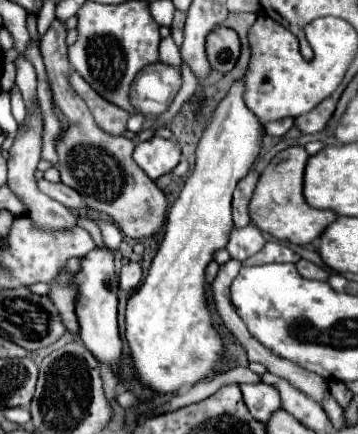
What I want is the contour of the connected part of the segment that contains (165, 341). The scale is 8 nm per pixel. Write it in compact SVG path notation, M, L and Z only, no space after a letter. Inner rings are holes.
M237 81L227 93L227 97L215 109L215 115L197 145L195 169L185 181L185 187L181 189L179 199L169 209L165 237L161 241L157 255L153 257L149 275L145 283L127 301L125 337L129 345L133 375L139 383L143 383L145 387L149 387L159 395L185 391L187 387L215 375L217 373L215 367L223 357L223 339L215 331L213 317L207 307L205 269L213 261L213 253L219 249L225 249L227 245L227 237L233 227L233 219L231 219L233 189L239 183L239 179L243 179L251 171L263 141L263 125L243 103L243 91L245 91L245 83Z

